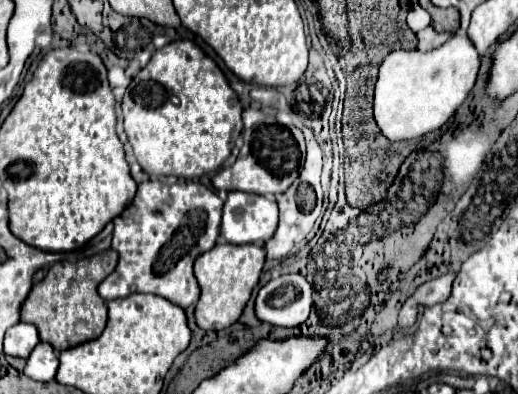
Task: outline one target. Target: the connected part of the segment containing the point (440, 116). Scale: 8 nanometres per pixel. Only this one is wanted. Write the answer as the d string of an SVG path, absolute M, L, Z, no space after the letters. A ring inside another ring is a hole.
M455 33L433 51L391 51L375 83L375 121L389 141L407 141L447 123L475 85L479 53L465 33Z

